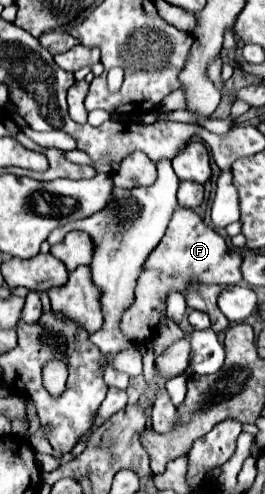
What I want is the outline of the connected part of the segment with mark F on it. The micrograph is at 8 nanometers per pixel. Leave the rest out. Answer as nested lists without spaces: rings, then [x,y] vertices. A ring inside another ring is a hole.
[[[178,208],[168,224],[168,230],[160,244],[150,252],[144,268],[140,270],[136,288],[134,288],[134,304],[124,310],[120,320],[120,330],[134,342],[146,342],[156,326],[160,324],[160,316],[166,310],[166,298],[170,290],[186,292],[188,284],[218,284],[230,286],[242,282],[240,272],[242,256],[226,248],[226,240],[212,228],[208,228],[202,218],[188,208]]]

